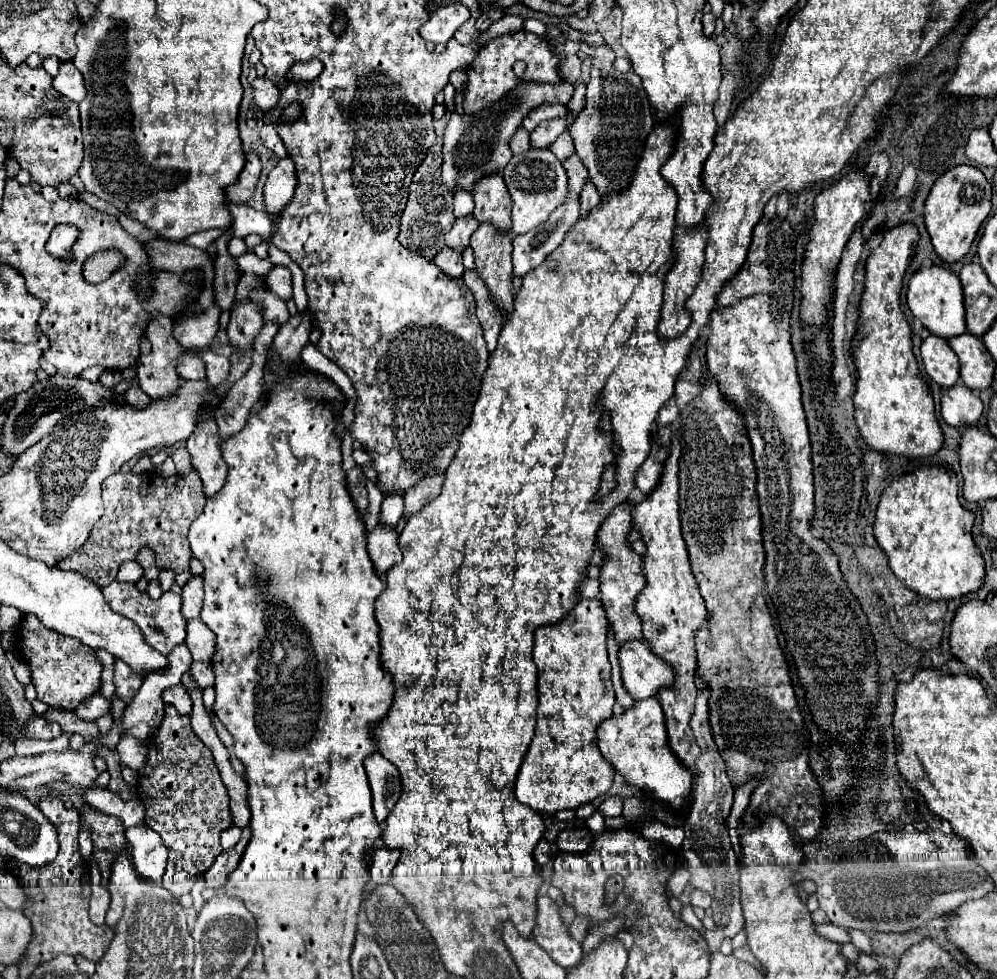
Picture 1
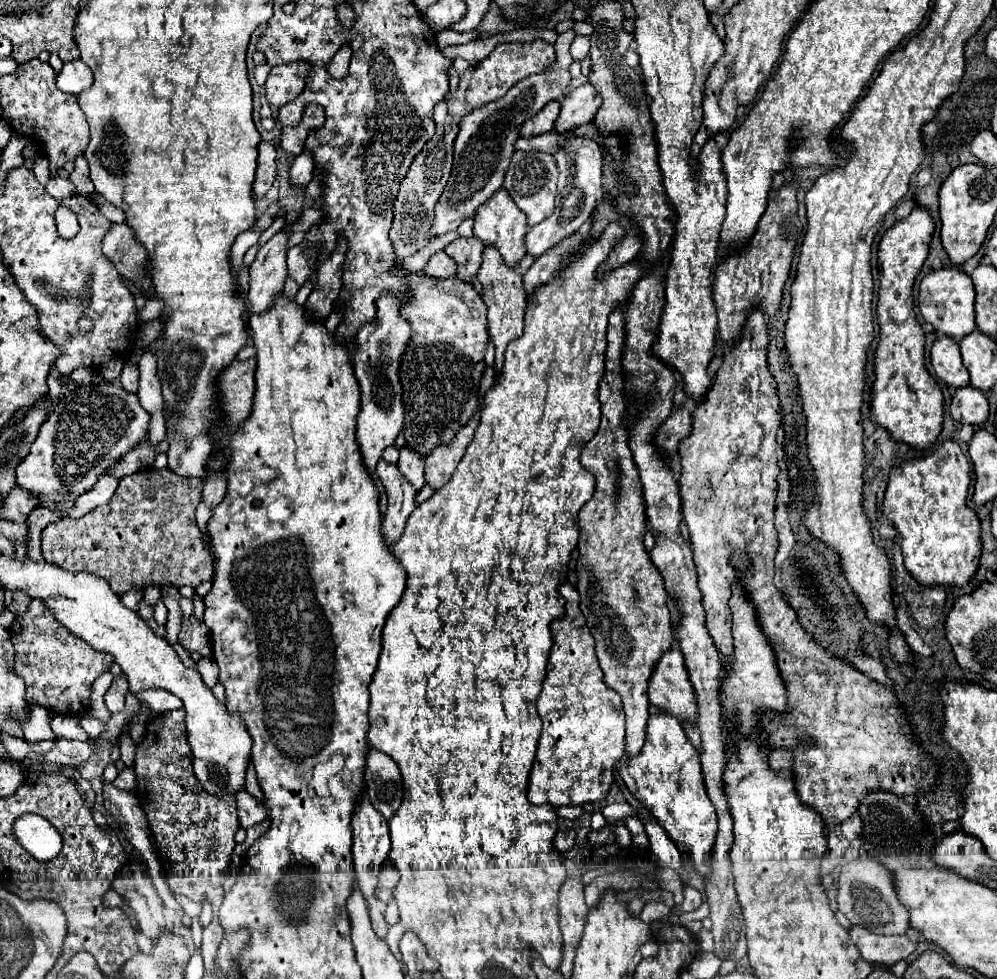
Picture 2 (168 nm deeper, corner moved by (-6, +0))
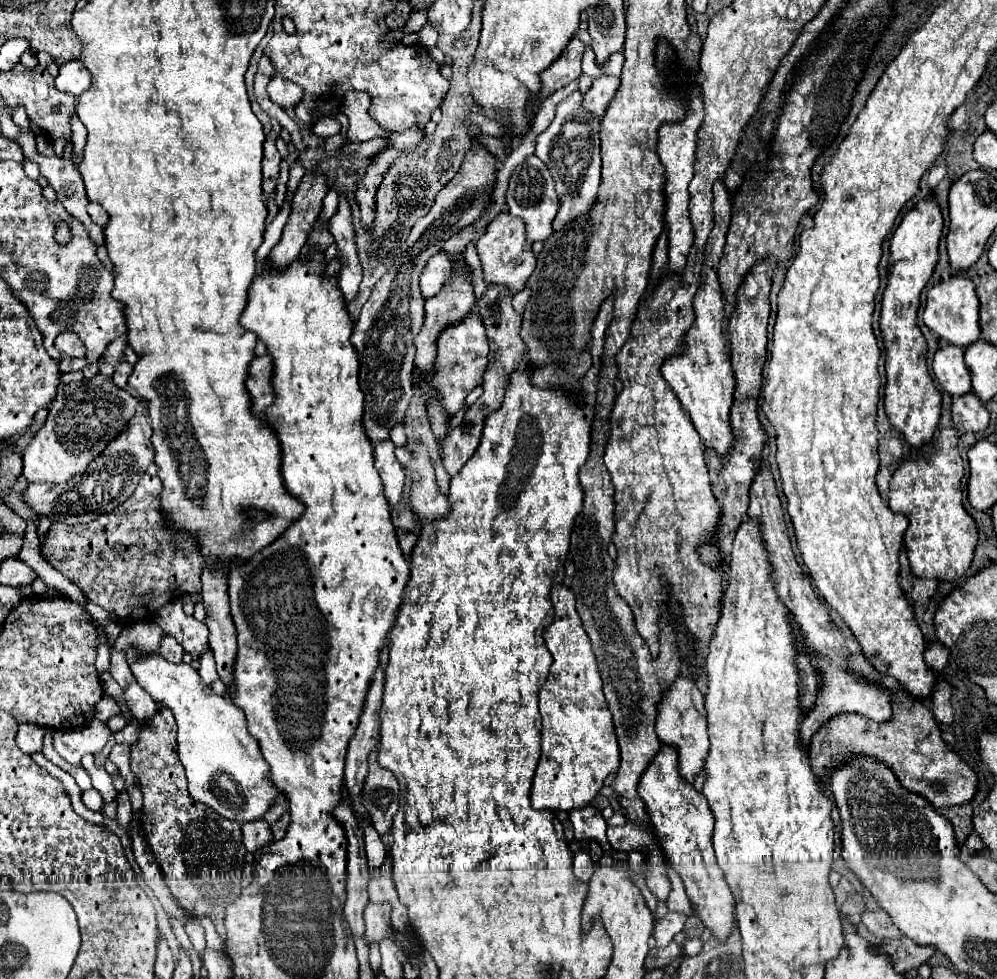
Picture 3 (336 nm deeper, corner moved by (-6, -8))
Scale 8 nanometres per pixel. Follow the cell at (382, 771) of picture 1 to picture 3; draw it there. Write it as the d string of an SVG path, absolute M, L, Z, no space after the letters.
M372 751L368 757L368 777L364 783L364 807L368 809L374 827L380 835L386 835L392 825L392 817L398 811L400 805L400 787L392 771L384 769L376 761L378 753Z

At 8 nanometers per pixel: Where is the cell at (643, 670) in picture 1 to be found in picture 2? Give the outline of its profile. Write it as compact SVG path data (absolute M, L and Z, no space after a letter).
M672 647L658 661L648 687L650 705L674 715L682 725L698 721L696 693L688 679L688 671L682 663L682 653L678 647Z

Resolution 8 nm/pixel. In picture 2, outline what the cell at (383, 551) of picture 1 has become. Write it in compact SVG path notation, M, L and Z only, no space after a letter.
M380 459L376 465L376 477L384 485L386 497L388 497L388 511L382 521L382 531L384 531L386 541L392 545L404 533L408 515L416 507L414 499L416 499L418 491L402 475L398 465L386 463L384 459Z

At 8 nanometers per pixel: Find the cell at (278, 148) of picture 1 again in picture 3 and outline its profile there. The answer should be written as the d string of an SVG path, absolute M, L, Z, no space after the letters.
M322 117L318 123L314 123L314 127L312 127L312 133L316 135L316 137L332 137L332 135L336 135L340 131L340 123L336 121L336 119L332 119L332 117Z

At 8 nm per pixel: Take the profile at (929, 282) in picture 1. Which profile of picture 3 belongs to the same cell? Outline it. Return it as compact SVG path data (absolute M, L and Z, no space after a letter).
M950 277L934 285L926 295L926 309L924 309L924 323L930 331L938 333L942 339L956 347L968 347L976 339L980 339L978 327L978 297L974 291L974 283L966 277Z

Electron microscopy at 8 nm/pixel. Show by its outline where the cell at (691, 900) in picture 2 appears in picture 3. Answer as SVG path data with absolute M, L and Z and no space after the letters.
M668 911L662 919L658 919L656 921L656 927L654 927L656 947L666 947L668 945L668 939L674 937L678 931L682 931L686 919L688 919L688 915L674 913L674 911Z

